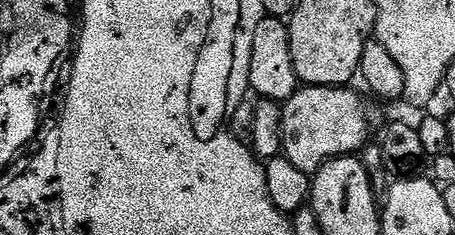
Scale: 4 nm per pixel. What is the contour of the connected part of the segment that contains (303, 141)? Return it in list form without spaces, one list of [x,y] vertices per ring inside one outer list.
[[[301,86],[285,103],[282,113],[282,155],[295,169],[315,176],[330,159],[355,156],[369,146],[368,134],[372,131],[372,119],[364,99],[351,86],[310,87]]]

